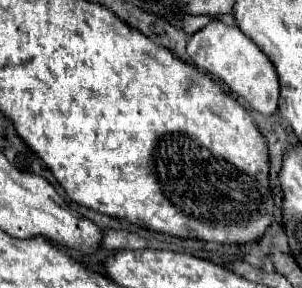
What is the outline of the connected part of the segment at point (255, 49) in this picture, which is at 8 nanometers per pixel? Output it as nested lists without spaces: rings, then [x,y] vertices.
[[[212,21],[198,33],[194,33],[188,41],[188,55],[200,67],[202,71],[218,77],[232,95],[244,97],[252,109],[272,115],[278,109],[278,95],[280,95],[280,83],[278,73],[268,59],[264,51],[260,51],[258,45],[254,45],[252,39],[248,39],[236,25],[224,25],[222,21]]]

